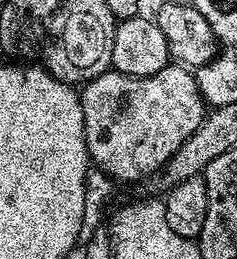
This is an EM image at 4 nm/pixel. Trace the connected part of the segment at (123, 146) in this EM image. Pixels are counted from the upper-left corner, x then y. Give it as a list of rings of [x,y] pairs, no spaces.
[[[170,63],[162,71],[149,77],[131,77],[125,73],[109,71],[98,75],[79,90],[86,147],[91,164],[100,169],[113,182],[140,181],[143,177],[159,174],[165,163],[198,131],[204,122],[206,106],[195,76],[185,66]]]

